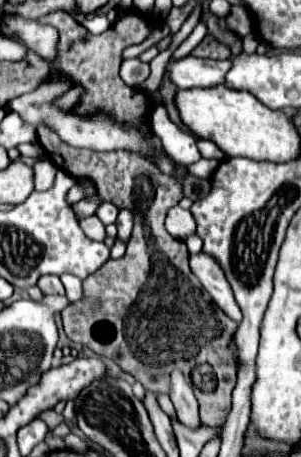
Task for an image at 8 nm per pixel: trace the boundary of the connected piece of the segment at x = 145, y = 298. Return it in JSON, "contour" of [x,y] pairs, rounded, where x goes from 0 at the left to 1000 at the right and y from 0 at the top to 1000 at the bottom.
{"contour":[[[136,276],[123,284],[123,298],[163,350],[189,368],[223,372],[223,381],[236,381],[243,389],[302,394],[322,407],[329,429],[342,438],[375,442],[389,455],[435,460],[455,481],[442,490],[435,534],[422,534],[415,560],[349,573],[316,600],[302,600],[276,617],[276,635],[282,635],[276,652],[249,665],[229,665],[203,683],[223,740],[243,744],[249,753],[276,753],[302,761],[329,779],[382,788],[415,814],[442,818],[482,845],[482,853],[561,858],[568,814],[601,810],[641,836],[641,858],[648,858],[648,871],[661,875],[668,923],[681,932],[741,928],[754,915],[754,897],[767,897],[767,853],[781,849],[781,823],[787,823],[774,779],[754,761],[787,722],[787,705],[774,705],[708,661],[708,652],[688,643],[688,635],[661,621],[661,613],[635,595],[628,551],[621,551],[615,530],[575,521],[542,495],[555,460],[588,451],[595,438],[608,433],[595,398],[581,389],[528,381],[502,354],[449,337],[422,337],[422,333],[329,337],[309,328],[236,324],[216,311],[196,311],[196,302],[183,302],[183,289],[156,284],[156,276]]]}

